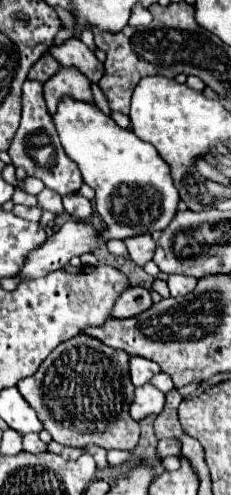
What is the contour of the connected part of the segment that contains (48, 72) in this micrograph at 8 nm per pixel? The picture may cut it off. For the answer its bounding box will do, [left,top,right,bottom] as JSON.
[29,53,59,81]

